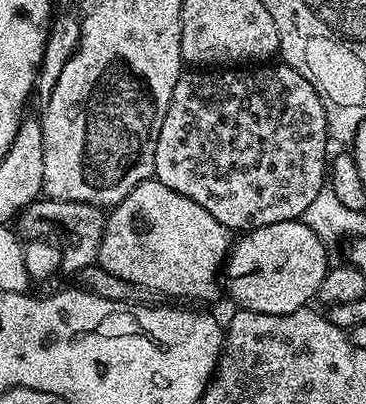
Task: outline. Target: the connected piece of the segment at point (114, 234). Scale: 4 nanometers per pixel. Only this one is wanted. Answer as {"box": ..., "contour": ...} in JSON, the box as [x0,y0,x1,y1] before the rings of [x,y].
{"box":[97,177,232,301],"contour":[[[152,177],[141,181],[141,185],[134,187],[119,203],[110,208],[107,215],[107,228],[101,237],[97,262],[100,267],[105,267],[109,273],[121,277],[121,281],[129,281],[133,285],[145,285],[159,297],[172,295],[175,298],[172,300],[175,301],[187,301],[183,299],[215,299],[218,297],[219,291],[221,295],[221,272],[224,270],[227,256],[232,246],[232,232],[225,225],[221,225],[217,221],[217,217],[213,217],[213,213],[209,213],[209,209],[201,209],[201,205],[197,205],[197,201],[189,201],[189,197],[185,197],[181,193],[169,189],[169,185],[161,185],[159,179]]]}

